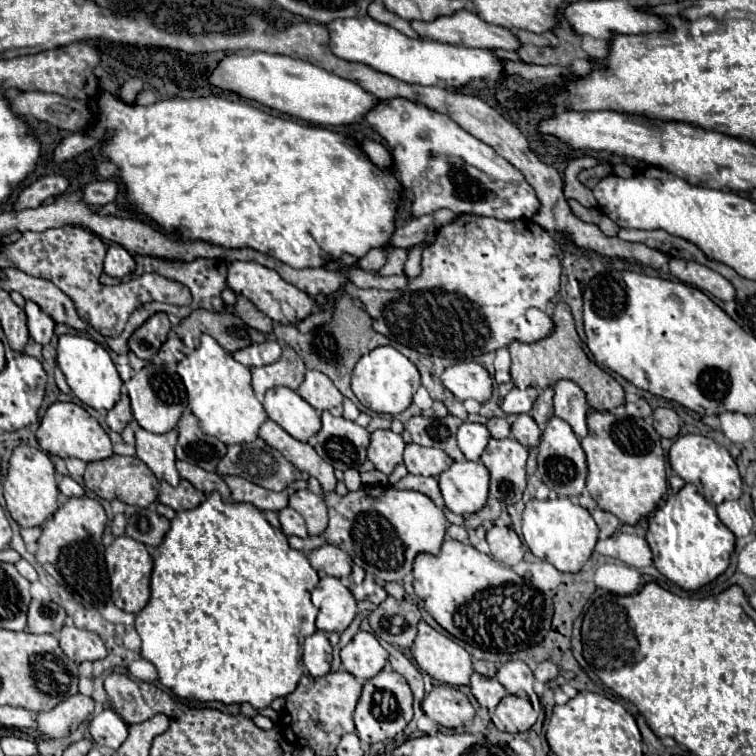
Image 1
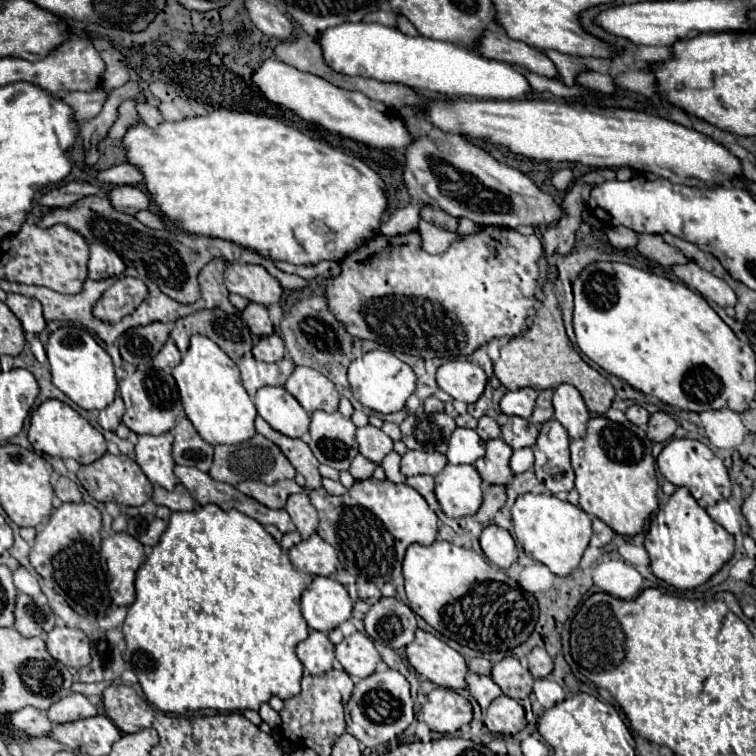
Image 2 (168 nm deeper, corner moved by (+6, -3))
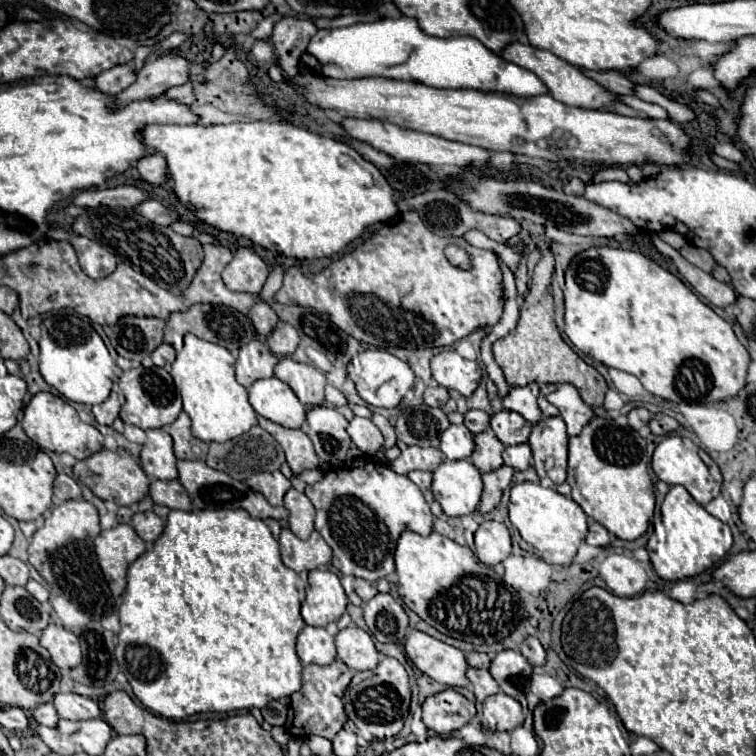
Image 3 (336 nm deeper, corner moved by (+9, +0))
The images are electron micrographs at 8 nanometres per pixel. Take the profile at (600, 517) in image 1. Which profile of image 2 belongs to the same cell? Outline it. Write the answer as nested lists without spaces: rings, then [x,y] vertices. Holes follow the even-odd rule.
[[[592,516],[590,520],[592,520],[592,526],[594,526],[594,536],[592,536],[592,540],[590,540],[590,546],[606,546],[606,544],[610,544],[612,538],[614,538],[612,528],[606,526],[606,524],[604,524],[600,518],[596,518],[596,516]]]

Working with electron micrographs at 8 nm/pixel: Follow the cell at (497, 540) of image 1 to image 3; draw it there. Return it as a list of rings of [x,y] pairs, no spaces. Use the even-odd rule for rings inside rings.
[[[483,521],[475,531],[477,557],[485,565],[497,565],[511,555],[511,537],[503,523]]]

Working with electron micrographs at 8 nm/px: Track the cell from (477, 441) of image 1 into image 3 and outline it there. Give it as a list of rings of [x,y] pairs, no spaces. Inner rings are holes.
[[[451,425],[441,435],[439,449],[447,459],[467,459],[475,447],[475,435],[465,425]]]

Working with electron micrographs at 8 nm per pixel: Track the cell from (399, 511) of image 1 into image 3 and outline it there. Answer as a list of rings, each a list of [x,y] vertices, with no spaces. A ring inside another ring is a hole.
[[[373,459],[365,467],[329,469],[319,483],[307,485],[305,495],[313,503],[317,517],[315,529],[333,549],[333,565],[347,575],[377,581],[395,573],[395,545],[403,531],[429,535],[433,513],[417,485]]]

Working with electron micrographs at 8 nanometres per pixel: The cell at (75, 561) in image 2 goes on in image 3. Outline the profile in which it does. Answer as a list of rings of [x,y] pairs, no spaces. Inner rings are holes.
[[[55,480],[53,490],[51,507],[42,517],[35,521],[17,521],[19,529],[29,541],[27,564],[39,571],[39,575],[49,583],[53,595],[59,595],[52,598],[52,606],[60,620],[63,621],[74,615],[76,610],[83,609],[91,619],[99,621],[105,613],[111,611],[111,591],[103,581],[93,547],[93,541],[101,531],[99,513],[95,505],[83,501],[82,490],[81,497],[73,501],[61,501],[55,495]]]

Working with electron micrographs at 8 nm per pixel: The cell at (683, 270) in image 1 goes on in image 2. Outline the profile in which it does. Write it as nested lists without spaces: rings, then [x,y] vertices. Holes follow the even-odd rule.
[[[696,262],[674,266],[672,270],[688,288],[700,292],[708,302],[714,302],[716,306],[722,306],[722,308],[736,304],[734,290],[722,278],[716,278],[714,274],[702,270]]]

